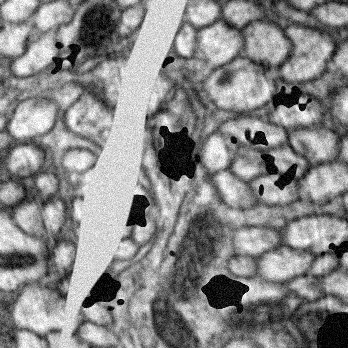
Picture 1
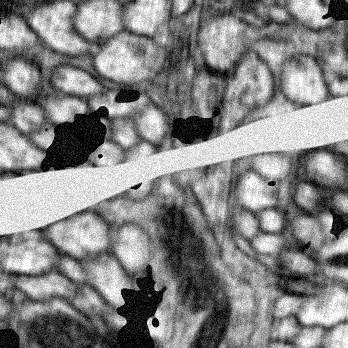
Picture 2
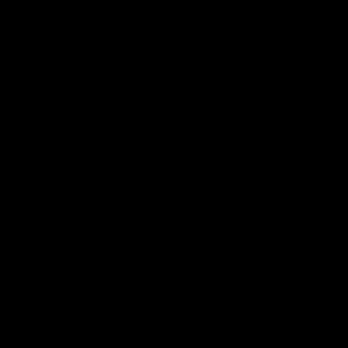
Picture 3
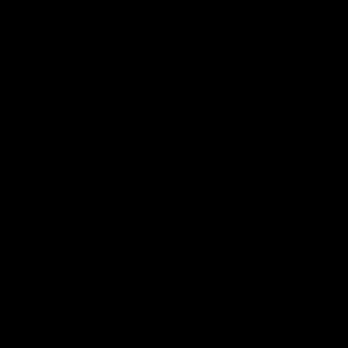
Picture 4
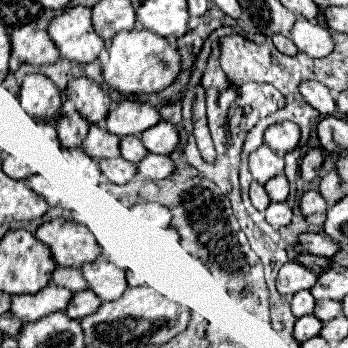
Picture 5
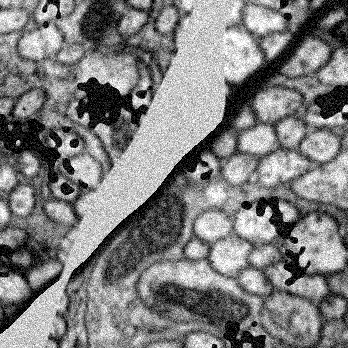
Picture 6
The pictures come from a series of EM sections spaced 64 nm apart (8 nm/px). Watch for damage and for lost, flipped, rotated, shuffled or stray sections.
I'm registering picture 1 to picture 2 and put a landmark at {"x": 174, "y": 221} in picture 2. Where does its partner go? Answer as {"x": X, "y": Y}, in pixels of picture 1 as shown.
{"x": 199, "y": 225}

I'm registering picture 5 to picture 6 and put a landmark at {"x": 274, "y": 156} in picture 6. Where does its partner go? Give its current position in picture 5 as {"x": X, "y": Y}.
{"x": 86, "y": 160}

